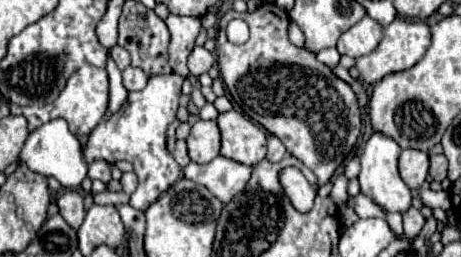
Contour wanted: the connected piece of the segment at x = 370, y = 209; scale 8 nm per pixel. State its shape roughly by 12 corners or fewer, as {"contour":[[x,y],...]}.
{"contour":[[364,194],[352,200],[360,218],[384,216],[384,212]]}

